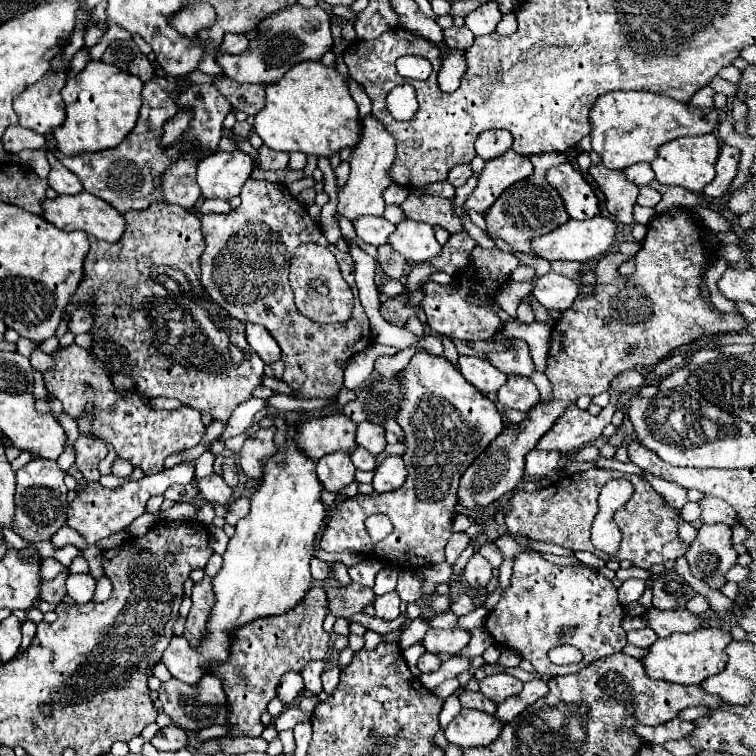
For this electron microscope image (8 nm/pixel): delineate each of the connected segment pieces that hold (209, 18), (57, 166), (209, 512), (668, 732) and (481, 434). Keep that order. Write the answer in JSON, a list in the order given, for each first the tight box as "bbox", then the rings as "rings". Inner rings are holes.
[{"bbox":[171,1,217,43],"rings":[[[187,1],[185,7],[171,17],[171,21],[173,21],[175,29],[179,29],[181,35],[189,37],[193,43],[199,43],[197,31],[201,27],[213,25],[215,17],[217,15],[215,15],[215,11],[213,11],[211,5],[207,5],[207,3],[189,3]]]},{"bbox":[47,151,83,195],"rings":[[[49,151],[47,159],[51,163],[51,173],[49,173],[49,185],[59,193],[59,195],[77,195],[83,191],[81,181],[75,177],[75,173],[69,173]]]},{"bbox":[197,503,215,525],"rings":[[[205,503],[199,511],[197,511],[197,521],[203,525],[211,525],[211,521],[215,519],[215,509],[211,503]]]},{"bbox":[635,717,697,743],"rings":[[[679,717],[671,719],[669,723],[663,723],[663,725],[657,725],[657,727],[645,727],[645,725],[639,725],[635,731],[637,735],[641,735],[647,743],[665,743],[665,741],[671,741],[671,739],[683,739],[687,735],[693,733],[697,725],[693,721],[683,721]]]},{"bbox":[319,351,505,571],"rings":[[[427,351],[415,353],[401,371],[399,387],[401,403],[395,421],[405,435],[405,453],[401,459],[407,465],[407,481],[389,493],[357,493],[339,501],[319,539],[319,547],[323,551],[351,549],[381,559],[395,569],[417,571],[425,565],[445,561],[459,479],[505,425],[495,403],[465,381],[461,371],[445,357],[429,355]],[[375,513],[387,515],[393,523],[393,533],[379,543],[373,543],[365,529],[365,519]]]}]

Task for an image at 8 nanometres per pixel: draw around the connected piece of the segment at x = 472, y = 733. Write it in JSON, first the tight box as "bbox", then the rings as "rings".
{"bbox":[443,709,503,749],"rings":[[[461,709],[461,713],[443,731],[449,743],[467,749],[493,743],[501,729],[503,725],[497,723],[493,715],[477,713],[475,709]]]}

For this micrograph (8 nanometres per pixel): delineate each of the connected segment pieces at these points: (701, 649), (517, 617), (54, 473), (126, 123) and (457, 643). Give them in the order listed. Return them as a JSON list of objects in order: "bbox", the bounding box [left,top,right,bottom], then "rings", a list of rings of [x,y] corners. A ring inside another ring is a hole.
[{"bbox":[643,627,731,685],"rings":[[[715,627],[699,629],[695,633],[673,633],[673,637],[657,639],[645,653],[643,667],[651,679],[663,679],[669,683],[685,683],[685,685],[699,685],[707,677],[721,673],[727,665],[725,647],[731,643],[731,633]]]},{"bbox":[485,551,627,677],"rings":[[[525,551],[515,557],[511,585],[495,609],[487,615],[485,629],[499,647],[515,649],[535,667],[537,673],[557,677],[577,673],[597,659],[619,653],[627,645],[627,633],[621,629],[623,617],[625,611],[623,605],[619,605],[617,589],[601,571],[553,565],[545,561],[541,553]],[[557,645],[577,647],[583,653],[583,659],[573,665],[551,663],[547,653]]]},{"bbox":[13,459,67,543],"rings":[[[33,459],[23,469],[17,471],[17,485],[15,485],[15,519],[13,531],[23,537],[27,543],[47,541],[51,539],[59,527],[67,521],[67,487],[63,483],[65,473],[57,465],[57,461],[47,459]]]},{"bbox":[53,61,143,155],"rings":[[[89,61],[85,69],[77,77],[69,79],[61,89],[67,119],[59,129],[53,131],[57,149],[69,155],[77,155],[81,151],[101,151],[117,147],[137,123],[141,107],[141,87],[143,81],[139,77],[129,75],[113,65],[105,65],[103,61]]]},{"bbox":[423,629,471,655],"rings":[[[429,629],[425,633],[425,639],[423,639],[423,647],[429,651],[429,653],[449,653],[449,655],[455,655],[459,653],[467,643],[469,643],[471,635],[463,629]]]}]

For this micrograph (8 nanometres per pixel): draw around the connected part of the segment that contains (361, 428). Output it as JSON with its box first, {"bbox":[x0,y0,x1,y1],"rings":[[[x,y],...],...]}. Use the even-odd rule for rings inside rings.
{"bbox":[357,421,387,455],"rings":[[[363,421],[357,425],[357,445],[365,447],[367,451],[379,455],[383,453],[387,441],[385,441],[385,429],[373,421]]]}

